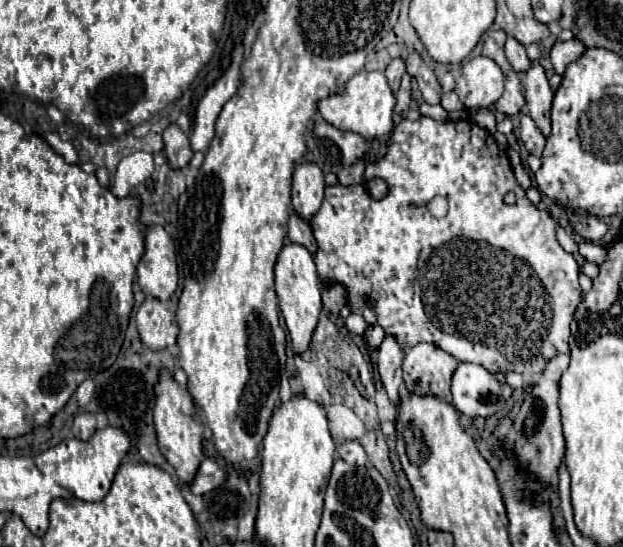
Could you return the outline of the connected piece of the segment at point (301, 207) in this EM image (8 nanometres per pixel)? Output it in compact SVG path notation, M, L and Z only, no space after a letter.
M300 163L292 179L292 207L302 221L310 221L324 201L324 173L314 163Z

